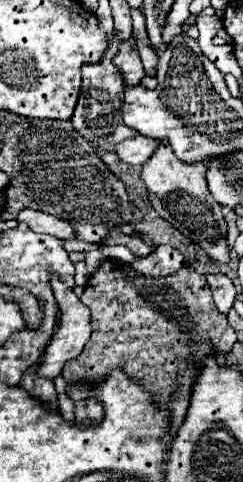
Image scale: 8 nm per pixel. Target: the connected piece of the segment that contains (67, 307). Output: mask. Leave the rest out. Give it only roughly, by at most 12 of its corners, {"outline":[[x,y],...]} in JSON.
{"outline":[[57,275],[53,295],[61,327],[39,375],[57,377],[91,337],[91,311]]}

